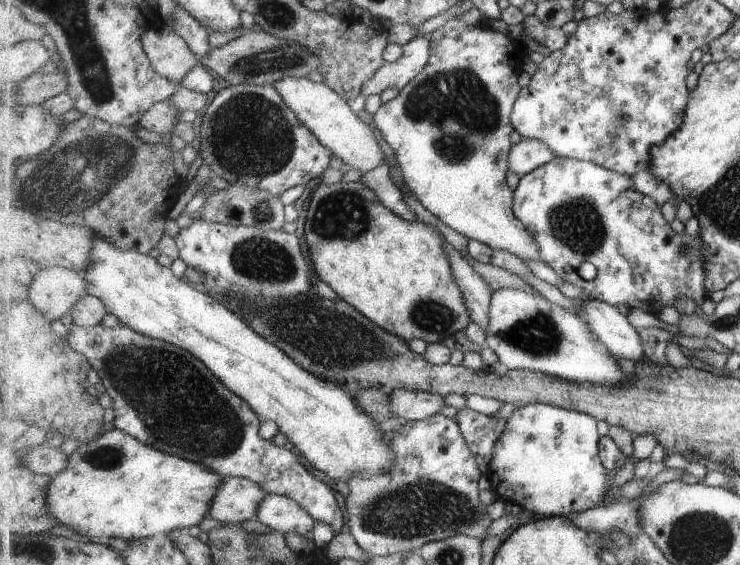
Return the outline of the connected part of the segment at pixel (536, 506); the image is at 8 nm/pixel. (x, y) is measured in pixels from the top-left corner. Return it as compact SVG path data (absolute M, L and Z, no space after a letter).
M545 403L516 408L509 416L505 432L493 450L488 468L492 491L505 503L517 504L522 509L535 512L539 517L570 517L613 502L615 489L609 486L612 473L604 467L600 457L602 436L597 430L597 424L599 422L595 417Z

